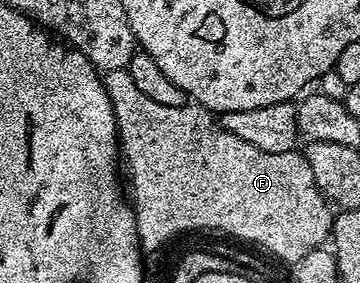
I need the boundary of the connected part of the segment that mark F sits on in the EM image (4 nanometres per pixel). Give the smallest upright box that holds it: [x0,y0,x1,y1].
[103,69,334,265]

